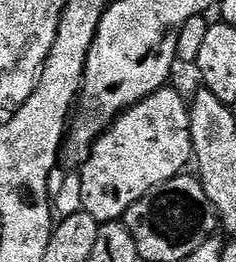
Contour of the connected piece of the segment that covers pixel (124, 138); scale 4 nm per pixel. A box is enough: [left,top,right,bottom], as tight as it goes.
[78,86,192,222]

